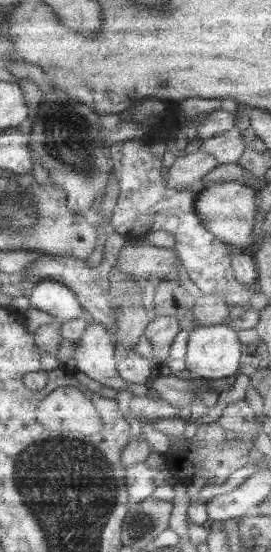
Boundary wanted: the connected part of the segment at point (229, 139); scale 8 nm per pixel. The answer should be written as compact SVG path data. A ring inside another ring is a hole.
M235 127L229 131L223 131L217 137L211 137L207 141L201 141L199 151L207 151L219 165L235 165L239 161L239 157L245 151L243 139L241 139L241 131L237 131Z

